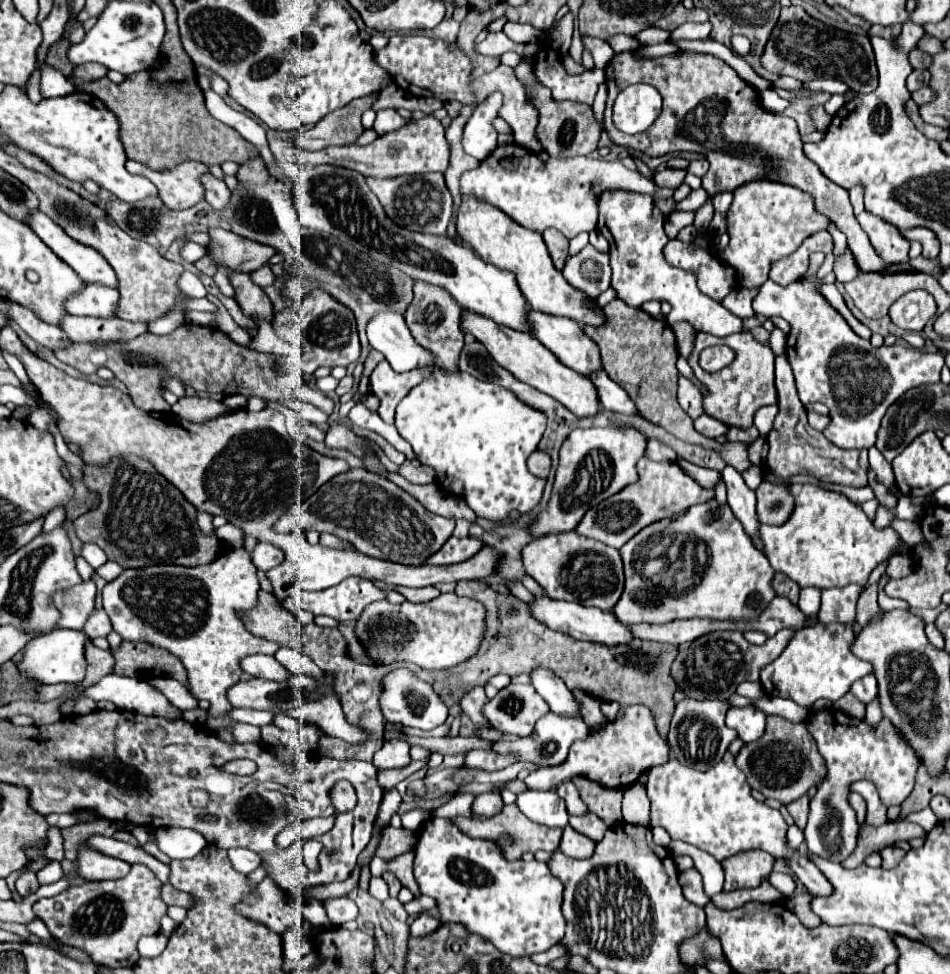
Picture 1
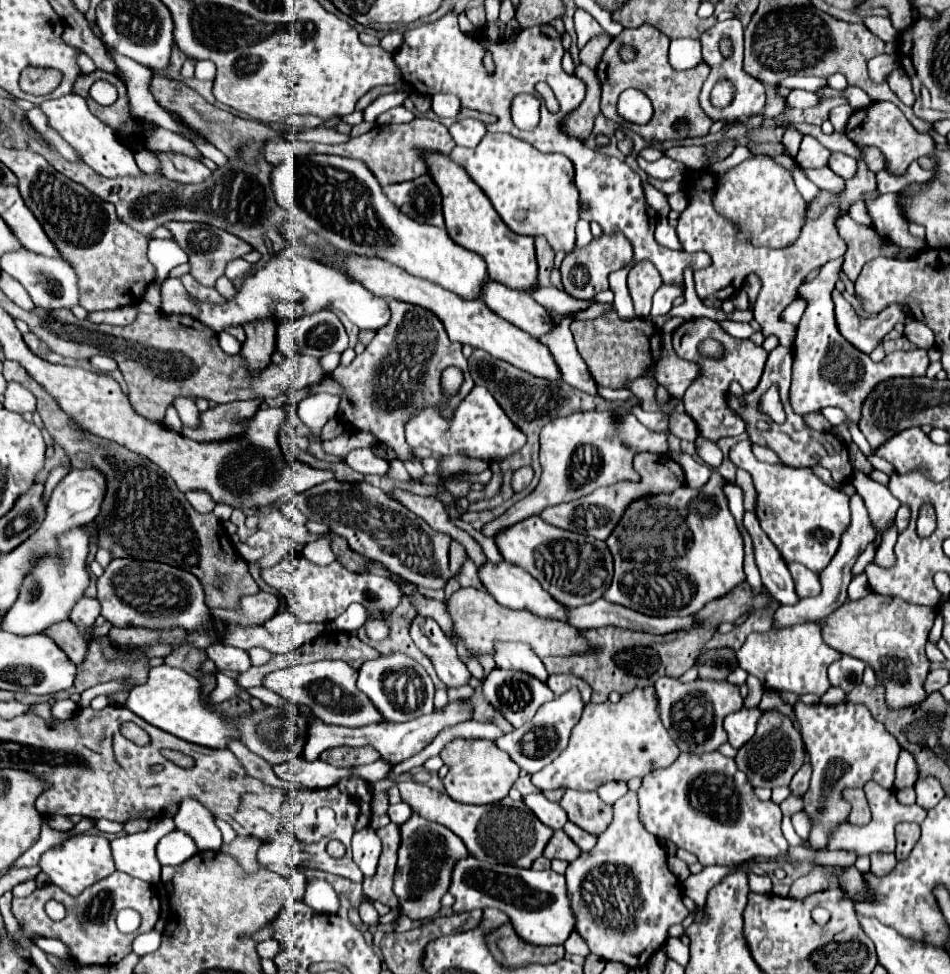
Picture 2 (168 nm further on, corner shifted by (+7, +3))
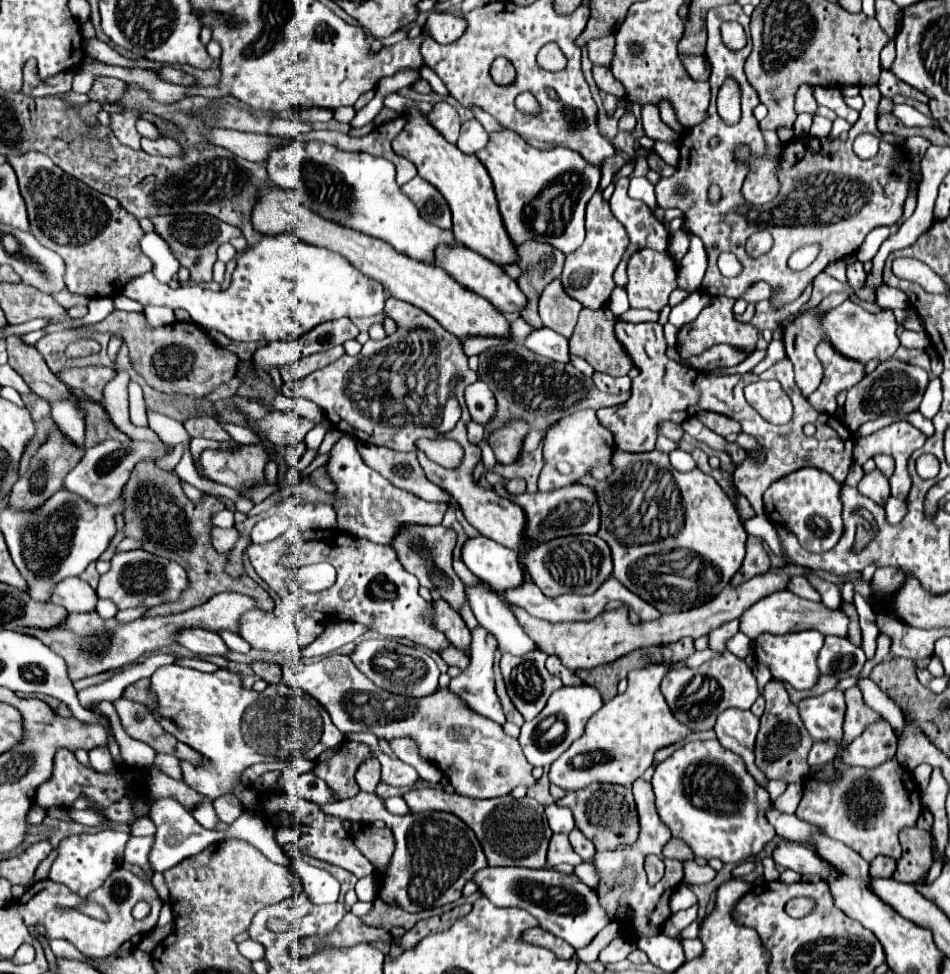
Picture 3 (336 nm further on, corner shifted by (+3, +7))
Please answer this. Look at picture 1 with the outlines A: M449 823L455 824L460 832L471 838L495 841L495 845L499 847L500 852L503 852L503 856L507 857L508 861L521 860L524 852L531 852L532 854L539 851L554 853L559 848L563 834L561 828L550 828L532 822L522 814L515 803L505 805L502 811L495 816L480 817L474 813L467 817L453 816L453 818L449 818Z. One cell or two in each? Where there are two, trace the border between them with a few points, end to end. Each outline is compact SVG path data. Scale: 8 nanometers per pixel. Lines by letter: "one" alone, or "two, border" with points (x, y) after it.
A: one

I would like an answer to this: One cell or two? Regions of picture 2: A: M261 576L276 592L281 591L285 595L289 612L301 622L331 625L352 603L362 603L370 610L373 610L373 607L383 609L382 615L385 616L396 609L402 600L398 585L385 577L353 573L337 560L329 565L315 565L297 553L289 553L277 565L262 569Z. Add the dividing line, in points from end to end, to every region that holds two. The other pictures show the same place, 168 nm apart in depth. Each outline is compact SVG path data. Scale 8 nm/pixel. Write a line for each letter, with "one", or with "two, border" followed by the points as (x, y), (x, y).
A: one

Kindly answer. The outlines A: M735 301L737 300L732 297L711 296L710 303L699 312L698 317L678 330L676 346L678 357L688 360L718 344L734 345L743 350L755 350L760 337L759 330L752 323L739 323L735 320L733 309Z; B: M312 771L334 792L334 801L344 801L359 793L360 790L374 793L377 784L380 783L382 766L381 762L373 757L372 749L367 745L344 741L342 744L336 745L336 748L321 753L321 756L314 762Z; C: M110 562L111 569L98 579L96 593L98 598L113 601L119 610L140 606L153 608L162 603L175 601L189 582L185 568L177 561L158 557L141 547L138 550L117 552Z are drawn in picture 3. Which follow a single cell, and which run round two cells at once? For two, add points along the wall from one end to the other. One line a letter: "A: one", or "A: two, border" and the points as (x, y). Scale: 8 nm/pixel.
A: one
B: two, border (372, 757), (363, 760), (354, 773), (356, 784), (360, 789)
C: one

